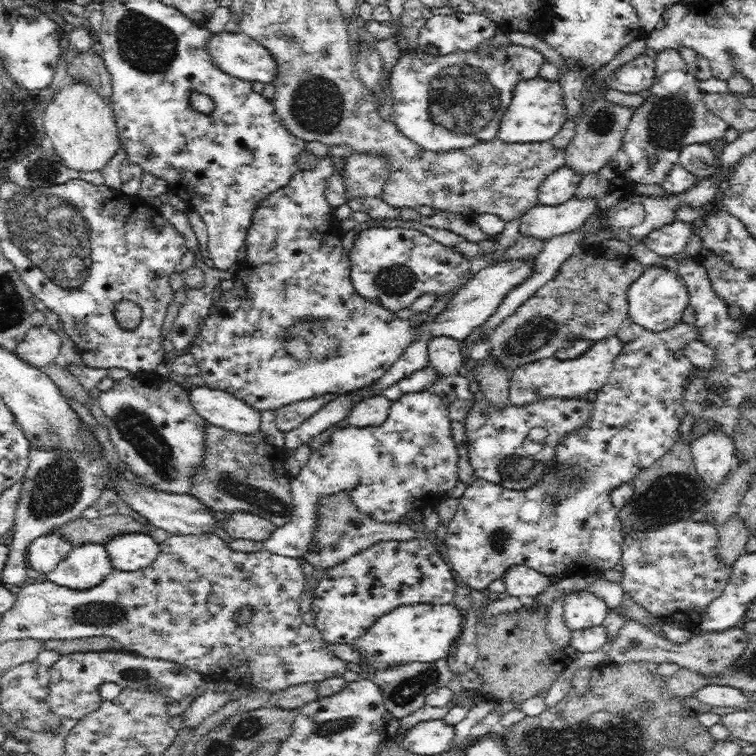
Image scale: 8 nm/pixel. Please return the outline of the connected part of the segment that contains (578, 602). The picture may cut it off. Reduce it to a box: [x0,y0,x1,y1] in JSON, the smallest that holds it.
[562,592,607,632]

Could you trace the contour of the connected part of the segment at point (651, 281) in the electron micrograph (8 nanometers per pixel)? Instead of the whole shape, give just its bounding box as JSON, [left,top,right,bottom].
[626,266,689,331]

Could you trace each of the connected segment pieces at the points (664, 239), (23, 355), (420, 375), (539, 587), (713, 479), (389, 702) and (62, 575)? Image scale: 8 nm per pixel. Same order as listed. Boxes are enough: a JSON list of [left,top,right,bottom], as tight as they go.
[[642,219,693,256],[13,324,62,370],[379,364,443,402],[500,564,550,599],[691,428,736,490],[371,658,454,718],[46,543,113,591]]

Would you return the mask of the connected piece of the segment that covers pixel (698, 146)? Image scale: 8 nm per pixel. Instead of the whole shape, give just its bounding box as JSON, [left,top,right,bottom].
[679,143,720,179]

